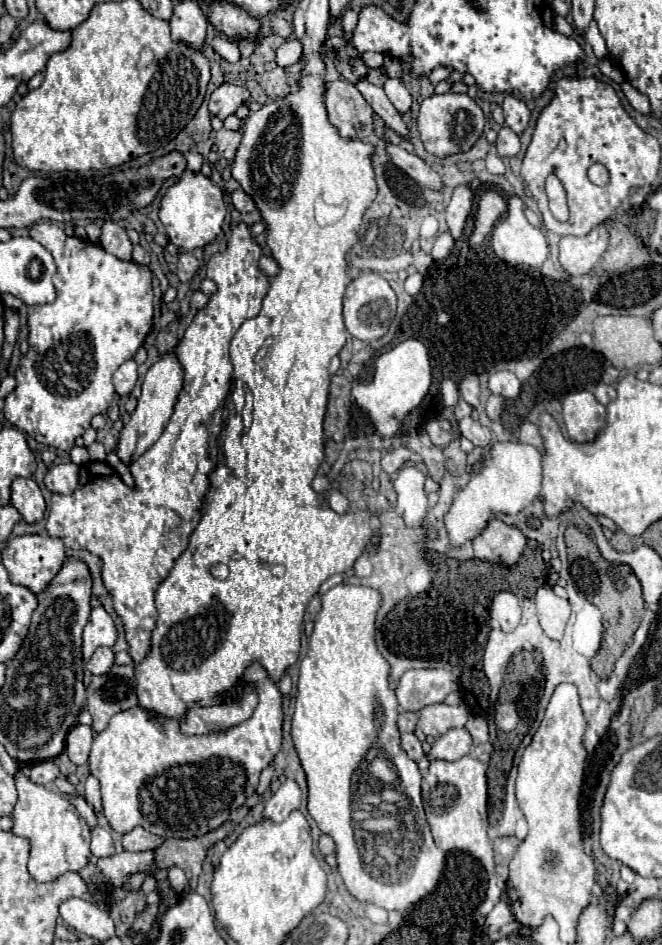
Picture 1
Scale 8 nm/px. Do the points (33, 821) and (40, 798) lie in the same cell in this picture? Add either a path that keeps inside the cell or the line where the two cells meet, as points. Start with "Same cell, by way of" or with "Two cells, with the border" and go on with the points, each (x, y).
Same cell, by way of (39, 811)

